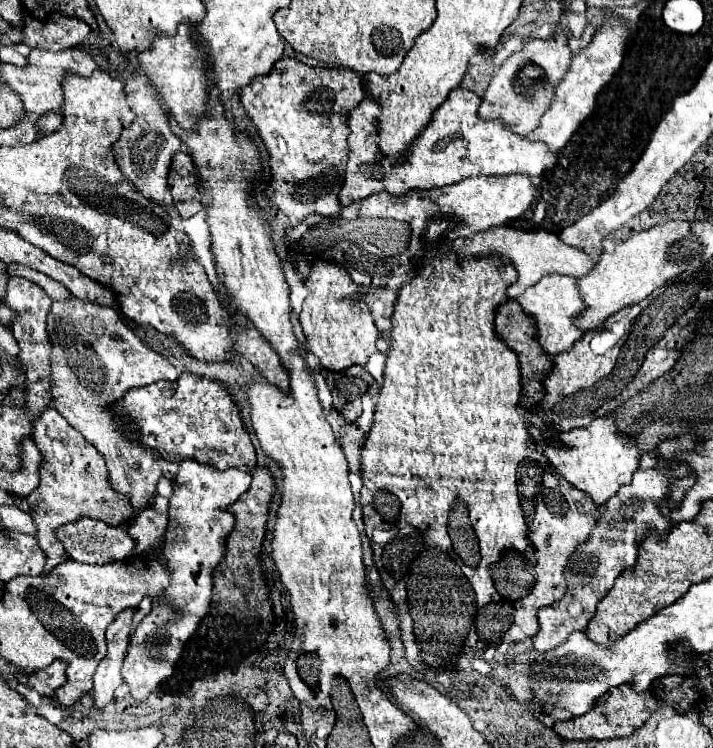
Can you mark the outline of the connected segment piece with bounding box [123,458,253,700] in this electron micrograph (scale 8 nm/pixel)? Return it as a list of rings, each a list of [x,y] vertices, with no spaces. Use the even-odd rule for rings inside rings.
[[[191,458],[179,462],[179,472],[173,482],[175,490],[169,498],[169,526],[163,542],[169,588],[165,588],[159,604],[153,602],[151,614],[147,614],[131,634],[129,650],[123,660],[123,680],[131,688],[133,698],[145,700],[173,674],[185,642],[197,632],[201,620],[209,614],[213,570],[225,558],[225,542],[235,526],[235,516],[227,506],[237,502],[237,498],[249,490],[251,480],[249,472],[239,472],[237,468],[221,472],[211,464],[199,464]]]

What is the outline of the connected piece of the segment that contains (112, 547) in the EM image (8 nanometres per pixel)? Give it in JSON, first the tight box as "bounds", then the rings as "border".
{"bounds":[55,520,133,564],"border":[[[77,520],[71,524],[63,524],[55,530],[55,538],[65,546],[65,552],[85,564],[105,564],[109,560],[125,560],[133,552],[133,540],[127,536],[127,532],[121,528],[111,528],[99,520]]]}

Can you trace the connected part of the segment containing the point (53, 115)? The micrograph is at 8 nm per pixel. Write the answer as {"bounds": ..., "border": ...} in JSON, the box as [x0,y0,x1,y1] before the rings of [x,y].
{"bounds":[37,110,63,138],"border":[[[53,110],[45,112],[45,114],[37,120],[39,138],[41,138],[43,134],[47,134],[47,132],[55,132],[55,130],[59,130],[61,124],[63,124],[63,114],[61,114],[61,112],[53,112]]]}

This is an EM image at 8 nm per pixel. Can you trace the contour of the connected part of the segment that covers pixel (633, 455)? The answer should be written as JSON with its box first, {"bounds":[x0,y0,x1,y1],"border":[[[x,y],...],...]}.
{"bounds":[545,416,641,504],"border":[[[601,416],[589,424],[589,428],[573,428],[559,438],[567,448],[545,446],[545,456],[549,464],[573,486],[587,492],[595,504],[605,504],[623,484],[631,482],[633,472],[639,468],[641,448],[637,448],[637,438],[619,432],[617,418]]]}

